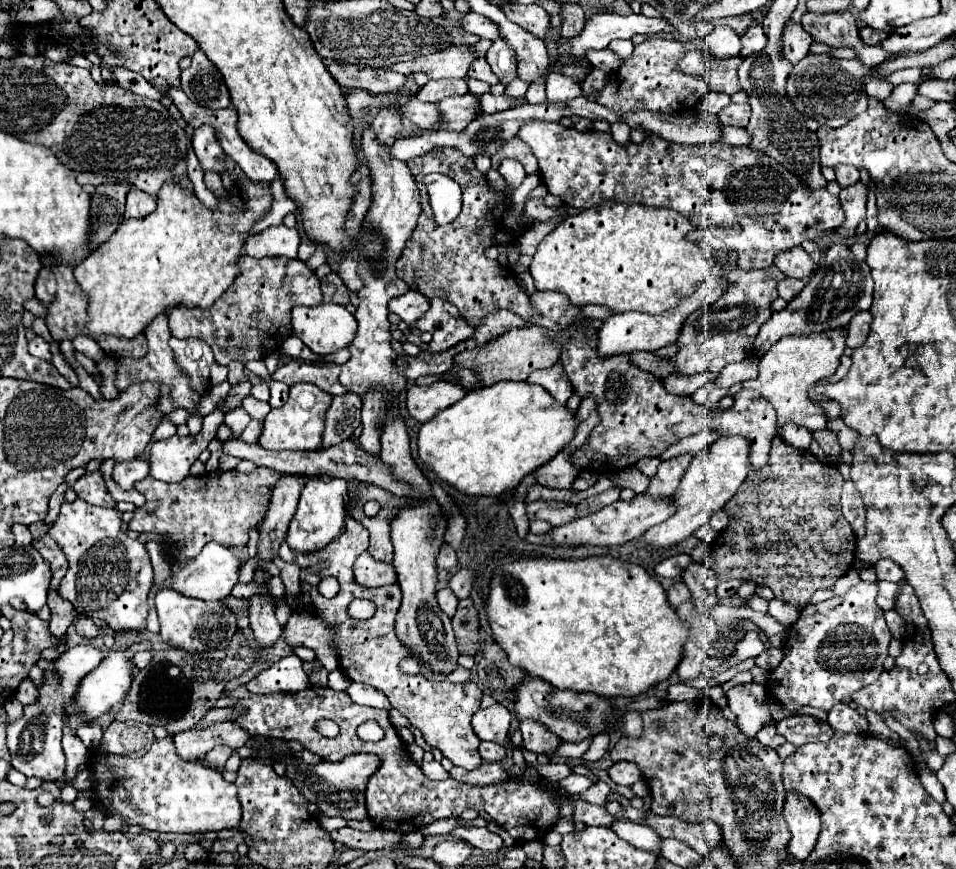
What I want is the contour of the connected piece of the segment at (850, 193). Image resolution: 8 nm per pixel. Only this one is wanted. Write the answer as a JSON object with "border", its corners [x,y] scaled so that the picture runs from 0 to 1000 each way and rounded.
{"border":[[[892,212],[880,219],[878,223],[880,237],[884,244],[884,258],[873,267],[882,276],[888,276],[894,272],[896,258],[905,251],[905,235],[907,235],[907,214],[905,212]]]}

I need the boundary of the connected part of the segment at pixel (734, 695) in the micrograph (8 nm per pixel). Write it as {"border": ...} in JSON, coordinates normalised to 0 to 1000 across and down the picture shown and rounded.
{"border":[[[767,792],[760,796],[760,810],[765,819],[769,819],[771,835],[779,847],[790,849],[798,835],[809,831],[806,817],[800,808],[802,808],[800,794]]]}

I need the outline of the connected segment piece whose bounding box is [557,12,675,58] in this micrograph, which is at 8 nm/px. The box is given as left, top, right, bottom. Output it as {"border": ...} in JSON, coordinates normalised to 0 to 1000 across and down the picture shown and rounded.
{"border":[[[629,14],[629,16],[622,16],[622,21],[616,21],[610,30],[610,35],[591,46],[591,44],[585,44],[583,48],[583,64],[585,67],[612,67],[614,58],[631,58],[637,53],[639,46],[643,44],[660,44],[664,39],[704,39],[706,37],[706,30],[702,30],[696,21],[675,21],[673,16],[658,16],[658,18],[645,18],[645,16],[639,16],[639,14]]]}

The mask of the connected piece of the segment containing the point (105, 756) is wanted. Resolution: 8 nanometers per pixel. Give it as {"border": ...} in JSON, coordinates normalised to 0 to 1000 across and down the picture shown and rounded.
{"border":[[[181,849],[160,852],[160,858],[150,872],[135,872],[114,868],[108,858],[93,861],[91,884],[99,893],[97,902],[97,928],[110,939],[124,939],[135,951],[143,948],[154,957],[185,957],[185,960],[206,960],[206,957],[229,957],[233,953],[248,953],[252,944],[252,923],[244,902],[235,900],[231,886],[214,881],[208,875],[189,875]]]}

